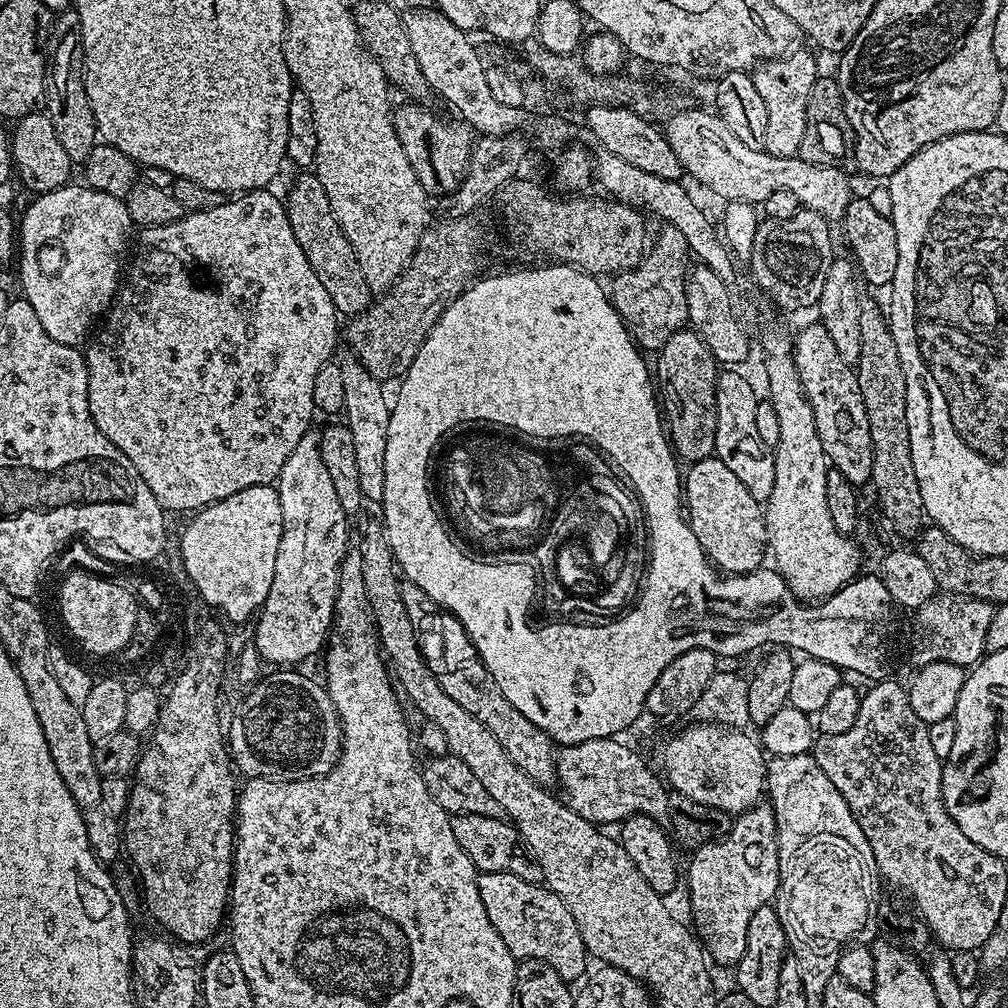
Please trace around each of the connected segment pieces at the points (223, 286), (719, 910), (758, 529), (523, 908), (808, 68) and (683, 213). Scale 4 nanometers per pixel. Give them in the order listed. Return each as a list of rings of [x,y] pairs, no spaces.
[[[256,188],[225,199],[210,210],[187,213],[166,226],[145,228],[139,235],[136,257],[129,268],[127,265],[126,275],[103,321],[104,329],[87,341],[90,414],[98,430],[102,430],[102,434],[106,434],[106,438],[110,438],[110,442],[114,442],[114,446],[130,458],[130,462],[134,462],[134,470],[142,474],[142,482],[150,486],[150,494],[158,498],[165,513],[192,514],[214,502],[230,498],[230,494],[238,494],[238,490],[272,484],[279,477],[282,466],[286,466],[286,458],[294,454],[294,446],[298,446],[298,442],[302,442],[304,435],[313,427],[312,416],[316,412],[314,378],[318,378],[318,370],[322,370],[322,366],[329,363],[337,351],[338,313],[330,294],[326,294],[326,286],[318,282],[314,266],[306,262],[306,254],[302,246],[298,246],[298,238],[294,238],[285,201],[281,197],[279,200],[272,190]]]
[[[761,802],[755,808],[737,815],[723,836],[703,844],[691,853],[692,861],[686,864],[686,884],[692,891],[692,916],[696,919],[695,931],[713,965],[735,967],[746,954],[746,929],[754,910],[771,905],[780,891],[780,859],[776,841],[776,815],[771,803]]]
[[[715,455],[695,461],[689,468],[692,469],[689,472],[687,469],[682,480],[682,500],[686,505],[688,525],[694,530],[694,538],[698,538],[709,561],[719,571],[720,568],[724,571],[721,573],[740,578],[749,572],[755,572],[765,563],[768,552],[768,535],[766,534],[766,522],[761,501],[752,497],[750,490],[746,490],[746,486],[742,486],[741,480],[727,468],[726,462],[717,460]]]
[[[480,872],[476,881],[478,894],[482,894],[482,906],[486,906],[486,914],[490,922],[494,922],[494,930],[502,938],[502,942],[506,942],[510,954],[516,957],[517,961],[546,962],[554,970],[558,970],[560,977],[569,982],[575,982],[576,979],[579,981],[585,975],[584,963],[589,963],[590,957],[584,949],[582,934],[578,934],[578,926],[574,926],[574,918],[570,918],[570,910],[566,910],[566,902],[562,902],[558,894],[551,892],[543,883],[531,884],[505,872]]]
[[[793,50],[765,60],[750,72],[754,90],[758,90],[763,105],[766,106],[766,138],[763,151],[778,158],[786,158],[799,153],[802,134],[806,134],[806,102],[810,98],[810,86],[814,86],[818,69],[816,60],[808,52]]]
[[[599,149],[593,155],[593,179],[617,203],[628,204],[637,210],[650,208],[652,213],[662,218],[661,221],[681,231],[682,236],[686,238],[691,255],[695,259],[697,257],[699,259],[697,261],[703,267],[713,271],[724,284],[729,286],[734,284],[734,266],[731,260],[733,257],[727,245],[723,243],[717,227],[715,230],[705,212],[694,202],[681,181],[658,178],[604,149]]]

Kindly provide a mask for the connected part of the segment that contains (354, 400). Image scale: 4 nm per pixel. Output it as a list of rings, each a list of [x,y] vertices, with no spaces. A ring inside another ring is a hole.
[[[341,351],[338,363],[342,370],[342,387],[346,389],[346,402],[342,413],[343,423],[348,425],[350,438],[354,438],[354,454],[358,465],[358,486],[370,505],[379,505],[384,499],[386,486],[386,430],[390,430],[390,400],[384,397],[385,385],[351,351]]]

